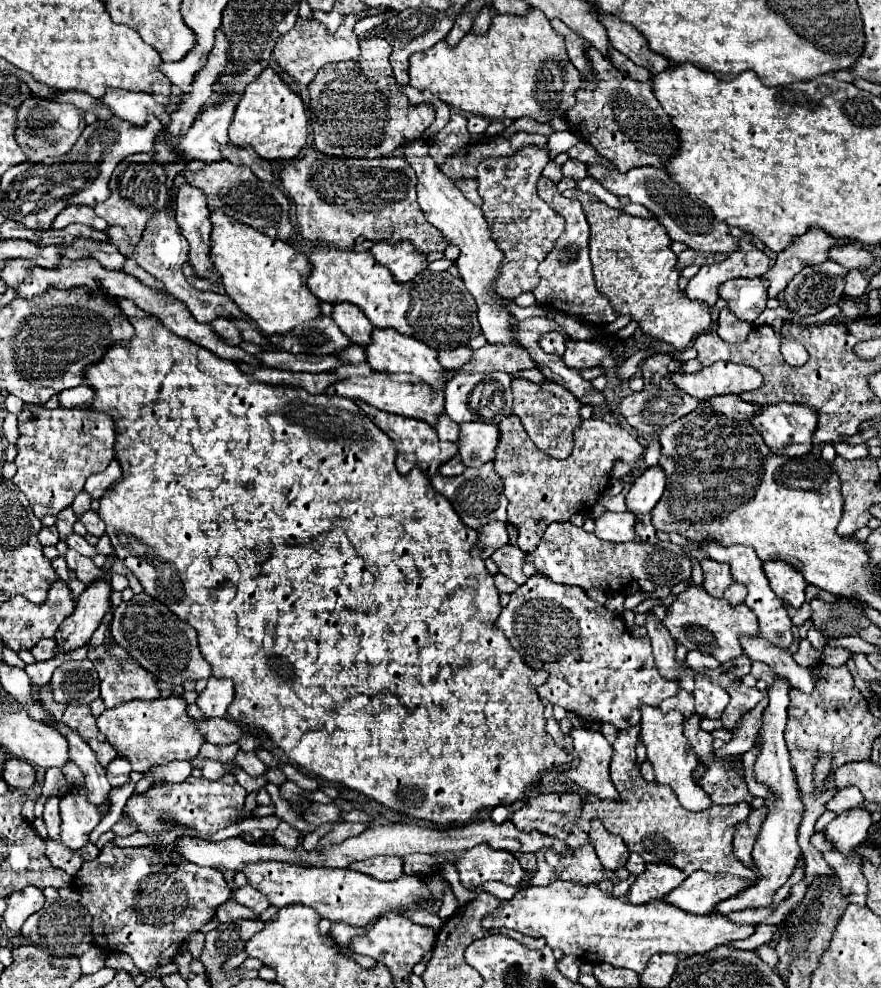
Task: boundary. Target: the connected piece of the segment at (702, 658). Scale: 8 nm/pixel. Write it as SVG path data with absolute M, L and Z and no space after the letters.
M689 652L687 654L687 666L695 672L703 672L703 670L711 670L711 668L717 668L719 662L715 658L711 658L709 654L703 654L703 652Z

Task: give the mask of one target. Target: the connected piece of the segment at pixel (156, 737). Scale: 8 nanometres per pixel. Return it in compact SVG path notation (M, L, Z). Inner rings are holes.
M169 696L159 700L131 700L105 710L97 718L99 730L105 734L107 742L115 746L121 756L127 756L133 770L149 772L155 766L169 764L173 760L193 760L205 742L203 734L195 726L195 720L187 714L187 702L181 696Z

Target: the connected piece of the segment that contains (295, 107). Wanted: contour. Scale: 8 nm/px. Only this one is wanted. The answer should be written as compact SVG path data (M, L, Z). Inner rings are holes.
M265 68L245 88L243 98L235 108L235 118L229 126L229 138L239 148L255 148L255 152L265 160L291 160L303 150L307 142L305 106L273 68Z

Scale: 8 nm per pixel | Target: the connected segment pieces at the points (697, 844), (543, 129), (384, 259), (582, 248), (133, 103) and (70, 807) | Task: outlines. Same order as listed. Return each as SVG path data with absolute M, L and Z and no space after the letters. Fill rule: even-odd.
M631 726L627 730L619 730L615 742L611 744L613 756L609 764L611 780L619 792L619 800L599 800L589 796L587 802L595 806L597 818L603 826L625 838L629 850L641 854L645 862L653 864L669 864L685 874L695 870L703 870L711 874L727 873L743 878L755 878L755 872L743 866L733 854L733 834L735 826L749 816L749 804L731 804L731 806L713 806L703 812L689 812L685 810L679 800L675 798L673 790L663 784L643 780L641 772L637 770L637 756L635 744L639 736L639 726Z
M519 118L519 120L515 120L513 126L509 126L509 128L503 132L503 136L509 138L513 132L519 132L519 130L533 132L533 134L543 134L543 136L549 136L551 132L555 132L551 124L539 124L539 122L531 120L531 118Z
M377 242L371 248L371 254L375 262L389 268L389 272L397 282L409 282L415 274L421 274L427 268L427 256L415 250L411 242L399 242L399 244Z
M545 176L539 178L539 184L537 184L537 190L539 190L539 196L553 206L553 210L557 210L563 218L565 218L565 232L557 238L553 250L547 254L547 258L539 264L539 286L533 290L533 296L539 304L543 306L551 306L553 310L557 312L565 312L565 314L571 314L571 316L579 316L583 318L587 324L591 326L605 326L605 324L611 324L619 314L611 308L609 304L609 298L603 296L597 288L595 288L595 280L593 280L593 272L591 272L591 260L589 260L589 224L585 220L585 212L581 208L581 202L575 200L575 198L565 198L559 190L557 190L557 184Z
M107 90L107 94L101 98L105 106L113 112L113 116L127 120L135 126L143 126L149 112L155 112L157 118L167 126L169 114L161 108L159 102L147 92L127 92L127 90Z
M71 788L71 792L61 798L61 842L71 850L79 850L83 844L87 844L89 842L89 832L107 814L107 806L93 806L85 798L85 794L87 794L85 788Z

